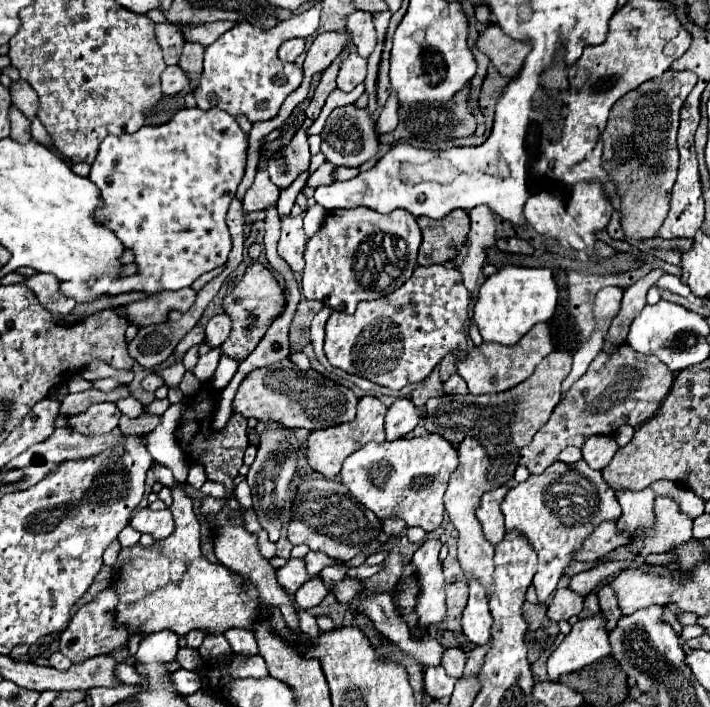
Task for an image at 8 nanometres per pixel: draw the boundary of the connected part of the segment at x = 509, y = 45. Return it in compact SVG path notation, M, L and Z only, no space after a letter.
M496 24L486 26L486 30L478 34L476 48L490 58L492 66L502 76L508 76L508 78L518 74L518 68L522 66L524 56L530 52L528 44L506 36Z

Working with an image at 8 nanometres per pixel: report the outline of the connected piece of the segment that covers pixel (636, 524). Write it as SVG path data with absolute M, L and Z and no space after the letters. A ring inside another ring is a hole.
M650 488L640 492L618 492L618 502L622 506L622 516L616 526L620 532L628 532L632 538L624 544L626 550L638 554L644 546L644 540L656 526L654 514L654 492Z

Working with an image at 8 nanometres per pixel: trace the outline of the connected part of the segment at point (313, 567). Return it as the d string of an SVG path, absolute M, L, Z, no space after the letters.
M308 552L308 556L304 560L306 560L306 572L308 572L308 576L318 576L324 566L330 566L330 564L336 562L336 560L328 558L322 552Z

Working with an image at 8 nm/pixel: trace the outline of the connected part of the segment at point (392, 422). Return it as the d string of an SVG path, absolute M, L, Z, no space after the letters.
M398 398L386 414L386 440L398 440L414 430L418 414L410 398Z

